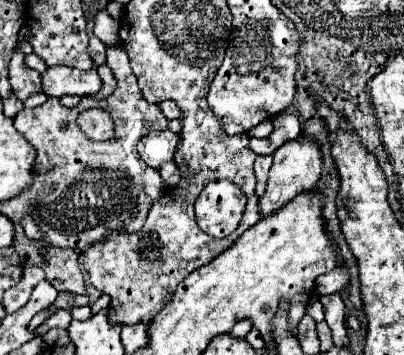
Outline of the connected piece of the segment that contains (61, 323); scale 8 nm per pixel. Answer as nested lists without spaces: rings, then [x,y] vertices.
[[[57,310],[37,328],[37,334],[45,334],[51,328],[69,328],[69,324],[71,324],[71,310]]]

